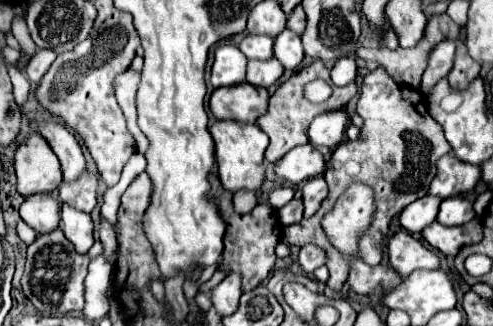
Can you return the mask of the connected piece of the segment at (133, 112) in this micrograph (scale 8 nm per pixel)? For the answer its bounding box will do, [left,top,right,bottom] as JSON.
[115,68,149,154]

